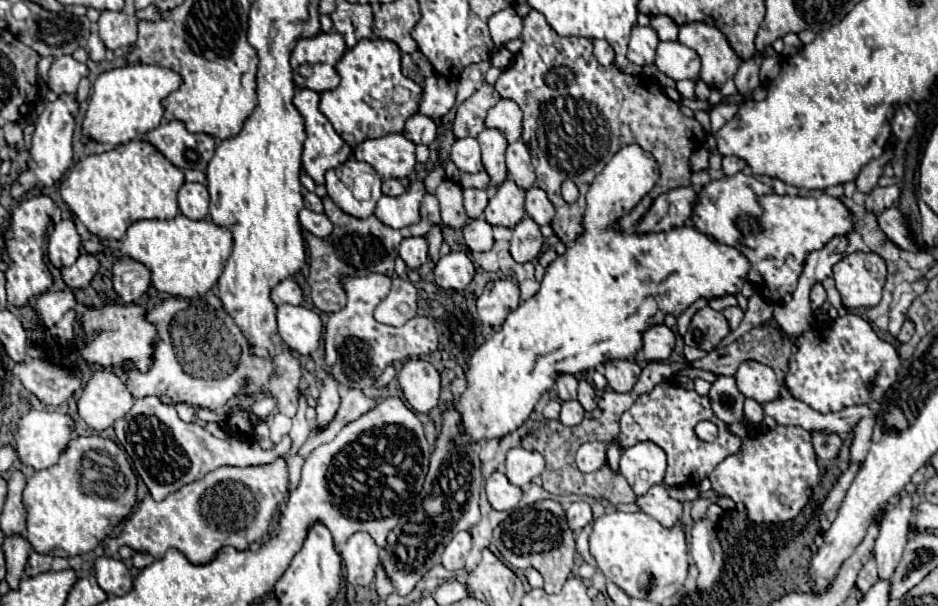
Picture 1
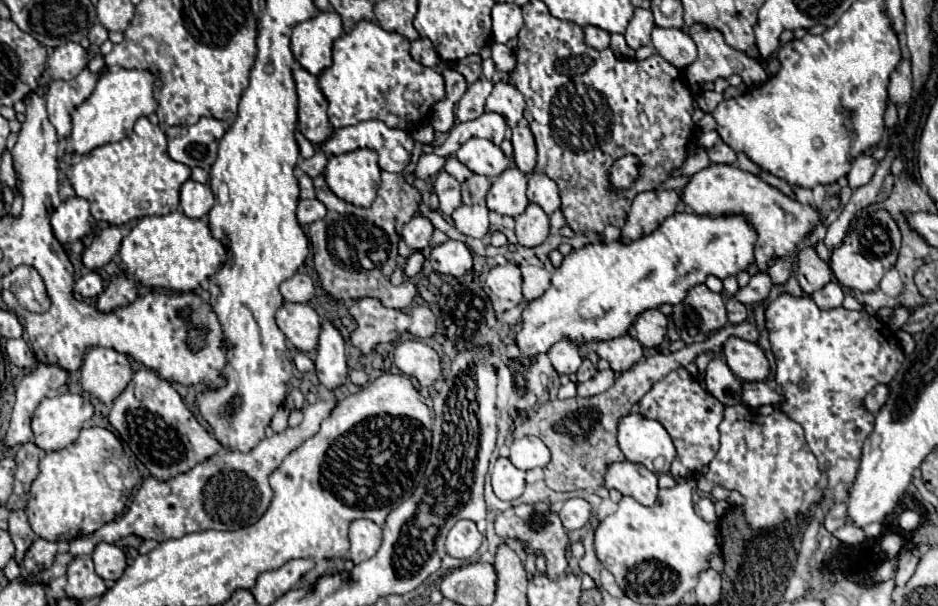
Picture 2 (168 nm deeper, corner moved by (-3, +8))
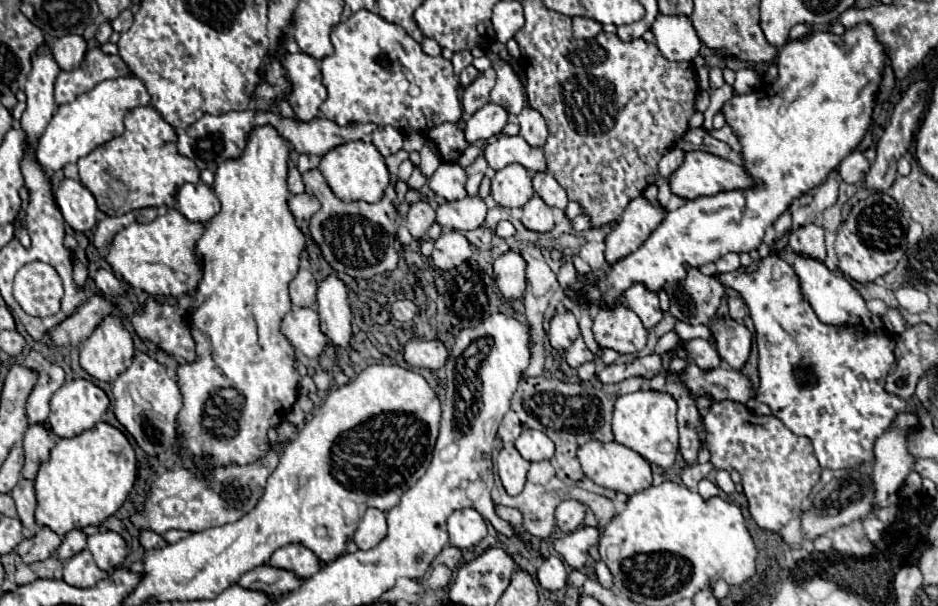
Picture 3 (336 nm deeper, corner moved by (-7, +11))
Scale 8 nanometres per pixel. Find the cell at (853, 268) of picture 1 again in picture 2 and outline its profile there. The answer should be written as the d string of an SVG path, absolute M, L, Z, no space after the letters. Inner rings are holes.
M861 210L853 218L851 230L843 238L841 246L833 248L829 266L841 286L855 288L861 292L873 292L877 288L879 280L883 278L883 274L891 266L895 266L899 248L901 248L901 232L889 212L887 210L877 210L877 212Z

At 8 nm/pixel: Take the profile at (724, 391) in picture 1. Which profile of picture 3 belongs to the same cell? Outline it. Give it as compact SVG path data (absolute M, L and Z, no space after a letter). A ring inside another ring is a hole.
M693 339L687 341L687 351L691 353L693 361L697 365L701 365L701 369L717 369L721 367L721 357L715 351L715 347L711 347L707 341L703 339Z

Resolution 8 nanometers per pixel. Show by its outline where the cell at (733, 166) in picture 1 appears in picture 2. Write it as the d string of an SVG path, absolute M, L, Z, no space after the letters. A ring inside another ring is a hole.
M717 142L713 148L707 150L707 156L711 162L719 162L719 164L735 164L735 150L731 150L725 142Z

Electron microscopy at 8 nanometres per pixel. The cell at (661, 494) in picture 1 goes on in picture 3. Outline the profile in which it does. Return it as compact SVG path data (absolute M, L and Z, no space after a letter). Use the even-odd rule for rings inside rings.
M589 441L577 451L577 457L581 461L581 467L589 479L593 479L597 485L613 491L621 491L625 495L633 495L639 491L645 491L653 485L653 475L651 475L651 465L635 451L621 443L599 443L599 441Z

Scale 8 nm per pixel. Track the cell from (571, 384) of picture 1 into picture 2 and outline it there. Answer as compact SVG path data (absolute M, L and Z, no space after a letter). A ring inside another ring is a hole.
M561 338L559 342L555 342L549 348L549 360L553 364L553 368L559 374L575 374L577 368L581 366L581 356L579 356L579 348L577 344L573 344L569 338Z

